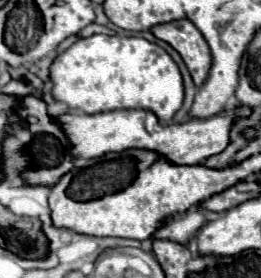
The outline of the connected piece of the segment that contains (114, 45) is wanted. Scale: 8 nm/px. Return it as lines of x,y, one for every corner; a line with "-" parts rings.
92,35
78,39
52,61
50,83
56,101
88,115
114,109
148,109
158,115
160,123
168,123
184,99
182,75
174,59
160,45
142,37

